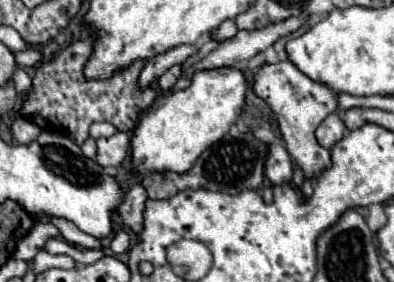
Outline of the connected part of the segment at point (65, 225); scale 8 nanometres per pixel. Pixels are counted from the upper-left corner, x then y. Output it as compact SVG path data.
M38 216L36 220L40 222L52 222L60 232L62 236L70 242L70 244L78 244L78 246L84 246L84 248L100 248L100 242L98 238L90 236L90 234L84 234L74 222L70 220L64 220L64 218L56 218L56 216Z

